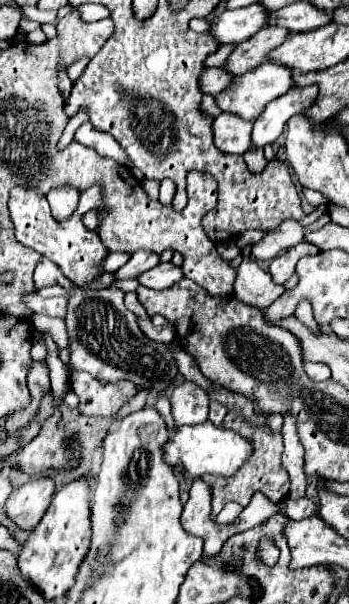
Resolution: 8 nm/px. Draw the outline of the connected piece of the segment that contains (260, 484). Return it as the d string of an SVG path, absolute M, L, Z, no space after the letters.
M227 413L223 425L225 427L233 427L233 431L241 431L241 435L249 435L249 439L253 439L255 453L253 453L253 459L249 459L249 463L245 463L245 467L241 467L241 471L235 477L229 477L229 479L217 477L217 475L203 475L201 477L211 487L211 491L213 491L213 501L211 501L213 511L211 511L211 519L213 521L217 519L219 511L223 509L223 505L227 501L237 501L237 503L241 503L245 507L255 491L265 493L273 501L285 499L287 493L289 493L289 475L283 469L283 465L281 465L281 455L283 455L283 439L281 439L281 433L279 433L281 431L281 425L283 425L281 417L271 417L269 419L269 425L273 429L273 435L263 433L263 431L257 431L257 429L251 429L247 423L239 421L235 417L235 413Z

